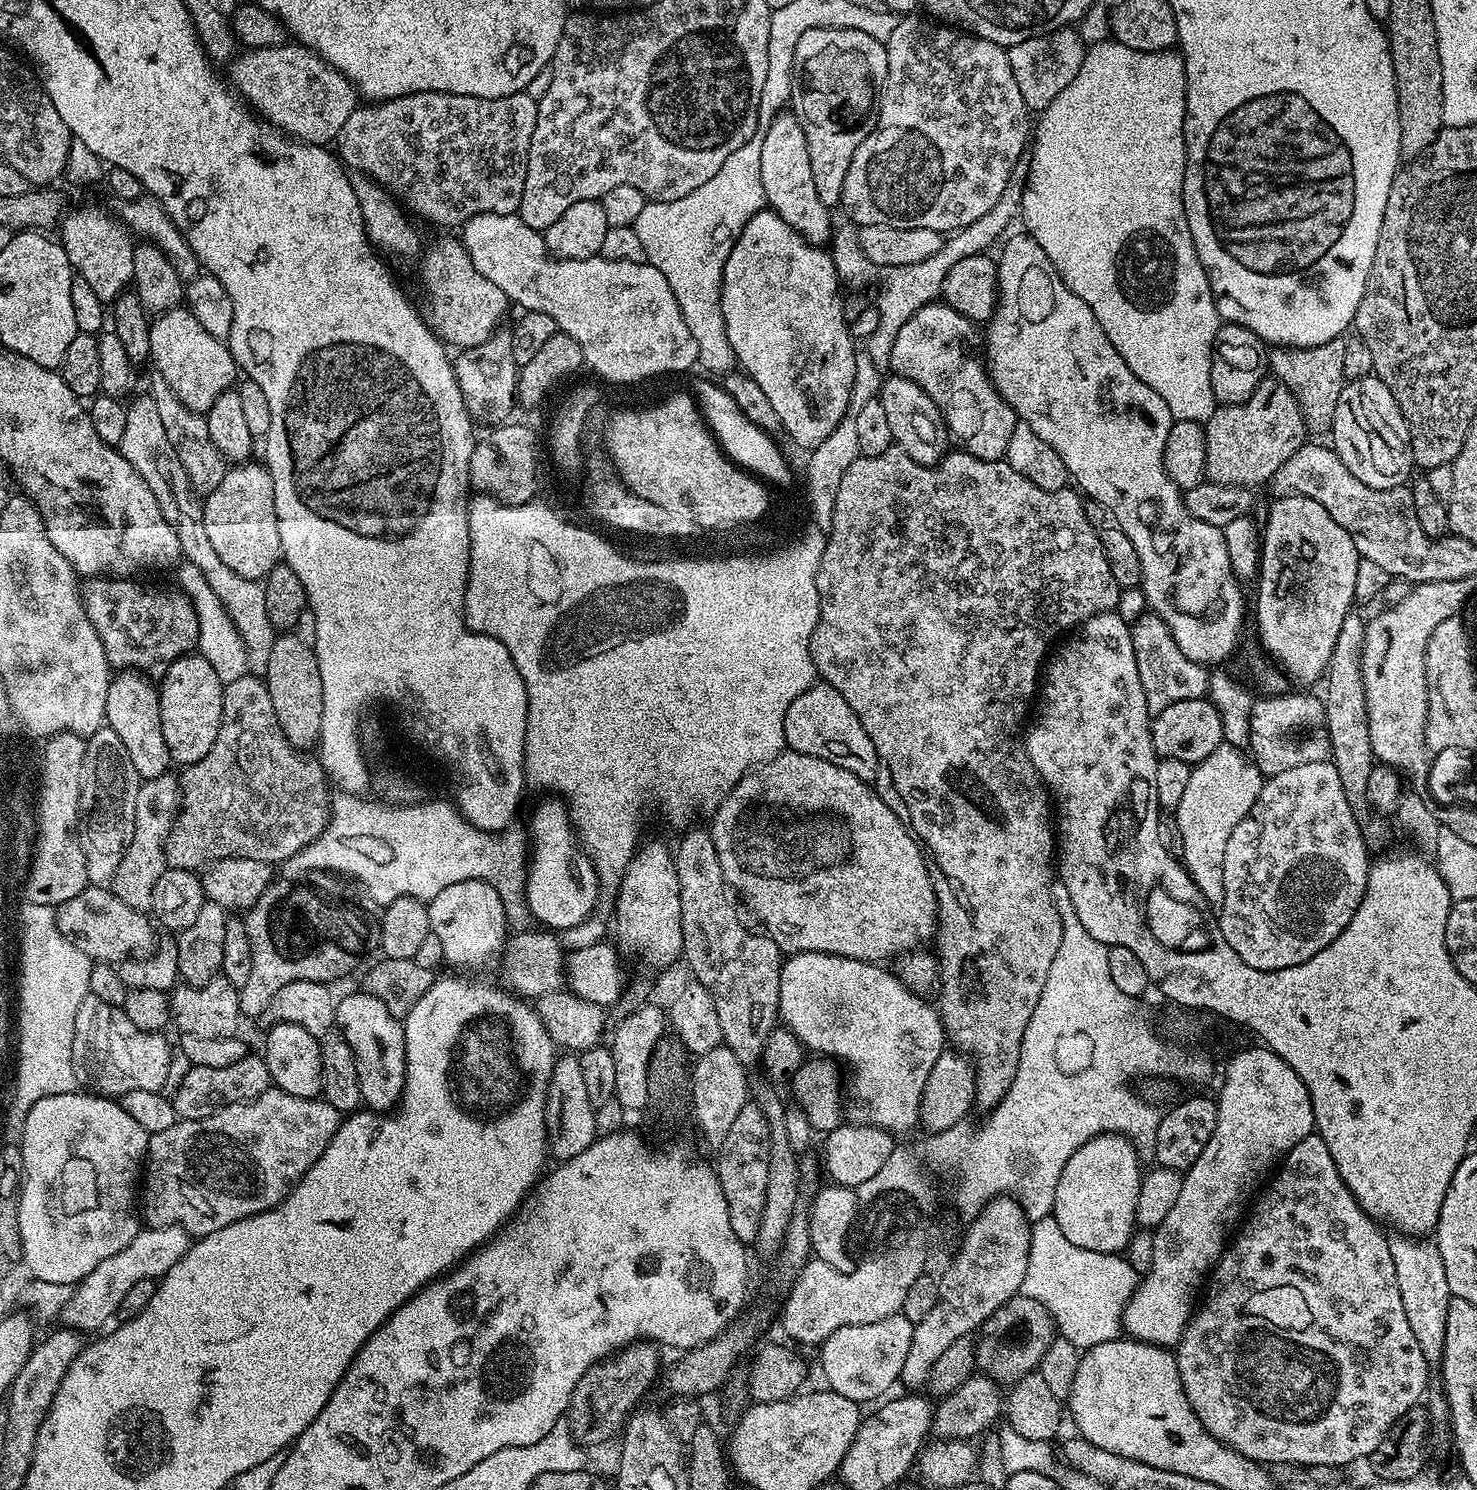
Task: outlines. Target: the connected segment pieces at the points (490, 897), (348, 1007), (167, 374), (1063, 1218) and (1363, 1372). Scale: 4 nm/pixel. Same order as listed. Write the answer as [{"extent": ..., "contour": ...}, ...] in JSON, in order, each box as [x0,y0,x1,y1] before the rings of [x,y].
[{"extent":[427,880,510,964],"contour":[[[481,880],[454,882],[454,886],[446,886],[446,890],[434,894],[427,905],[432,932],[441,939],[448,964],[484,964],[505,947],[510,925],[494,886]]]},{"extent":[336,990,406,1114],"contour":[[[367,990],[340,996],[336,1001],[336,1028],[352,1047],[358,1066],[358,1084],[363,1103],[377,1114],[388,1114],[399,1105],[406,1082],[404,1026],[395,1011]]]},{"extent":[150,306,238,414],"contour":[[[184,306],[157,315],[151,321],[151,326],[150,360],[156,363],[155,371],[166,378],[170,390],[178,394],[187,408],[207,414],[214,402],[218,402],[220,395],[233,387],[238,376],[238,365],[227,343],[214,338]]]},{"extent":[1052,1132,1142,1253],"contour":[[[1107,1132],[1101,1136],[1090,1138],[1066,1162],[1066,1170],[1058,1178],[1058,1190],[1054,1190],[1054,1206],[1052,1215],[1058,1223],[1064,1225],[1066,1238],[1074,1242],[1074,1246],[1082,1246],[1082,1250],[1095,1252],[1123,1253],[1124,1247],[1132,1240],[1132,1231],[1137,1231],[1136,1203],[1142,1175],[1141,1157],[1131,1140],[1119,1136],[1117,1132]]]},{"extent":[1175,1134,1430,1466],"contour":[[[1315,1134],[1302,1138],[1302,1142],[1294,1145],[1287,1156],[1283,1157],[1279,1168],[1280,1173],[1269,1182],[1268,1189],[1259,1193],[1260,1201],[1258,1196],[1251,1205],[1247,1213],[1248,1221],[1247,1216],[1243,1221],[1244,1229],[1242,1224],[1235,1233],[1236,1241],[1234,1236],[1226,1250],[1220,1253],[1215,1268],[1207,1277],[1206,1291],[1193,1311],[1179,1344],[1175,1345],[1176,1365],[1182,1378],[1182,1390],[1186,1390],[1186,1398],[1190,1398],[1190,1406],[1194,1414],[1198,1414],[1202,1426],[1206,1426],[1206,1430],[1210,1430],[1214,1438],[1218,1438],[1238,1454],[1265,1466],[1276,1463],[1343,1466],[1342,1464],[1360,1460],[1363,1456],[1364,1459],[1371,1457],[1372,1451],[1384,1441],[1391,1425],[1425,1399],[1429,1391],[1430,1365],[1422,1354],[1422,1346],[1418,1346],[1418,1338],[1414,1338],[1414,1330],[1410,1330],[1410,1322],[1406,1319],[1402,1294],[1398,1294],[1398,1274],[1394,1270],[1394,1258],[1390,1258],[1389,1237],[1380,1233],[1381,1225],[1365,1214],[1362,1206],[1358,1206],[1354,1194],[1350,1194],[1346,1182],[1342,1182],[1334,1166],[1334,1158],[1330,1158],[1326,1142],[1322,1142],[1322,1138]]]}]

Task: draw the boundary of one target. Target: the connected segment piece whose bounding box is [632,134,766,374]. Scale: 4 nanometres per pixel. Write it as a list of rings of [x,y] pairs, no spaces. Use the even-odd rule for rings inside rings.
[[[763,135],[751,136],[726,162],[710,182],[698,186],[698,190],[690,190],[686,198],[678,198],[674,202],[653,200],[642,206],[642,214],[632,223],[632,229],[642,241],[642,250],[646,250],[646,261],[653,264],[670,282],[670,290],[674,290],[674,298],[678,298],[678,306],[682,310],[682,318],[686,318],[686,326],[690,326],[690,334],[694,334],[694,342],[698,342],[700,351],[699,367],[708,372],[727,374],[737,367],[736,355],[730,346],[730,338],[726,338],[726,322],[722,318],[720,305],[720,283],[724,273],[724,263],[734,246],[734,242],[742,234],[746,222],[754,218],[765,207],[764,187],[762,186],[762,142]]]

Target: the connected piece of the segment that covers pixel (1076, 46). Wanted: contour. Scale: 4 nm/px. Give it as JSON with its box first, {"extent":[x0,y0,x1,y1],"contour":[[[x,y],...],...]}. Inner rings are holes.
{"extent":[1007,27,1086,114],"contour":[[[1075,27],[1059,28],[1034,38],[1026,38],[1026,42],[1007,45],[1010,58],[1010,70],[1014,70],[1014,82],[1018,82],[1018,90],[1022,94],[1022,102],[1036,114],[1044,111],[1070,82],[1074,82],[1074,74],[1084,61],[1086,45]]]}

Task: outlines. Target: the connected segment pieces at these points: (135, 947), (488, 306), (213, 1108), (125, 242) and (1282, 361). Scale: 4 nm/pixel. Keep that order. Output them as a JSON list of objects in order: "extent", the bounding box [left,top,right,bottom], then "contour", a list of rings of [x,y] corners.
[{"extent":[55,887,158,965],"contour":[[[87,887],[82,894],[74,894],[70,902],[55,905],[58,930],[71,944],[78,946],[88,959],[101,964],[119,965],[121,960],[153,951],[158,935],[145,913],[122,902],[108,888]]]},{"extent":[420,240,510,350],"contour":[[[440,240],[432,249],[423,253],[420,264],[420,280],[428,295],[426,319],[429,328],[456,350],[473,348],[486,342],[501,327],[500,319],[510,309],[510,301],[490,278],[484,278],[470,262],[470,254],[463,243],[456,240]]]},{"extent":[170,1054,271,1120],"contour":[[[249,1054],[242,1058],[242,1062],[234,1062],[234,1066],[191,1066],[170,1099],[179,1119],[201,1120],[231,1104],[258,1098],[271,1087],[270,1070],[263,1055]]]},{"extent":[58,208,134,306],"contour":[[[76,208],[61,219],[58,242],[66,250],[76,276],[86,278],[105,306],[111,305],[124,292],[129,291],[134,278],[133,233],[119,218],[104,208]]]},{"extent":[1266,336,1348,433],"contour":[[[1339,336],[1330,342],[1322,342],[1322,346],[1310,346],[1309,348],[1276,346],[1267,353],[1266,364],[1271,375],[1283,381],[1294,394],[1304,415],[1305,429],[1309,433],[1327,433],[1332,427],[1334,406],[1338,406],[1338,398],[1346,383],[1342,365],[1347,345],[1348,340],[1344,336]]]}]

